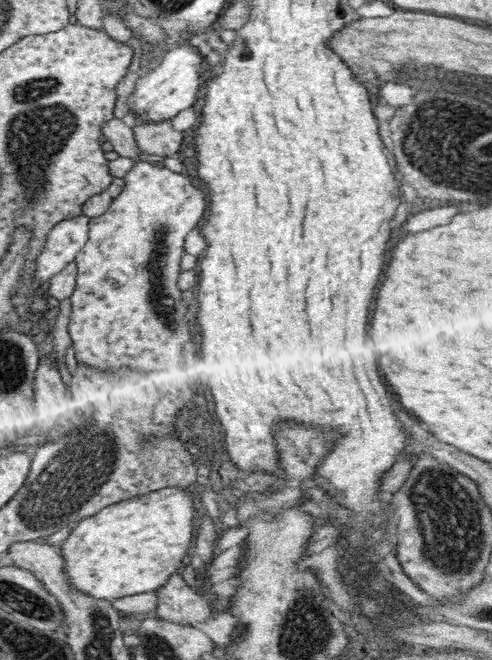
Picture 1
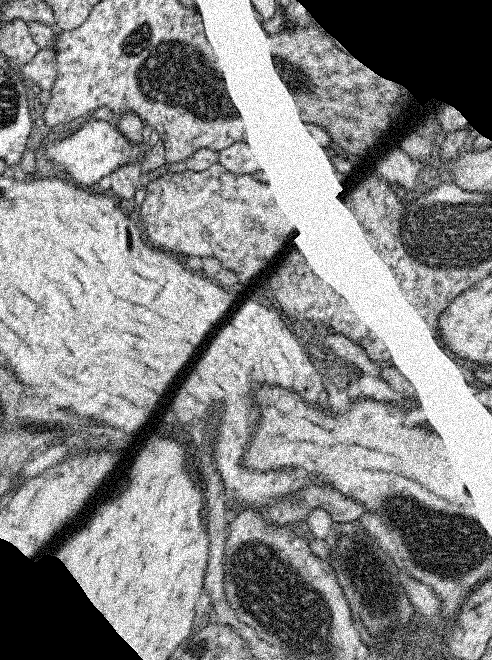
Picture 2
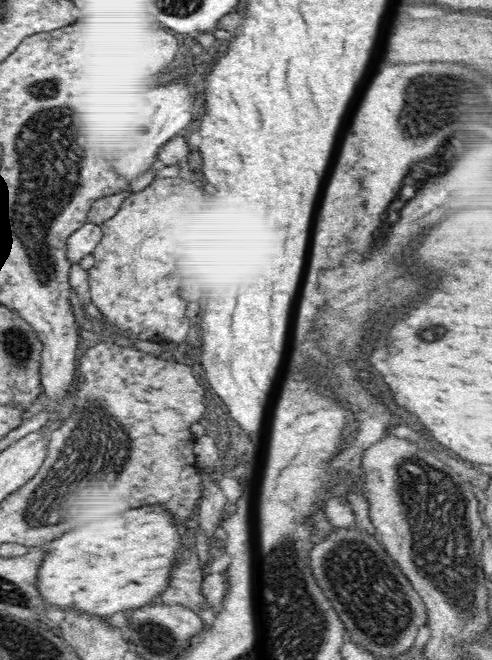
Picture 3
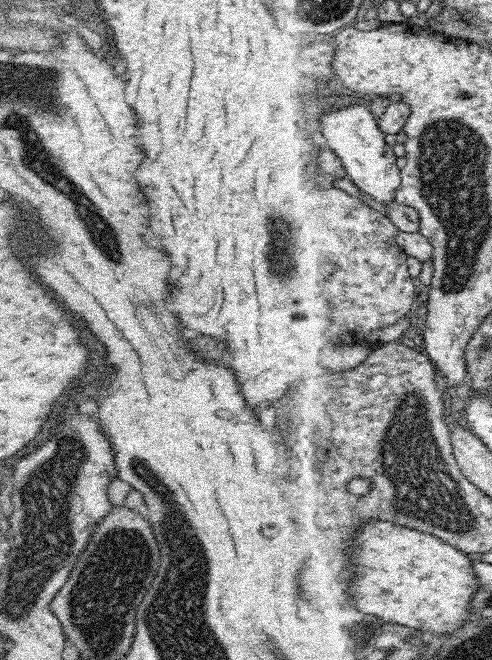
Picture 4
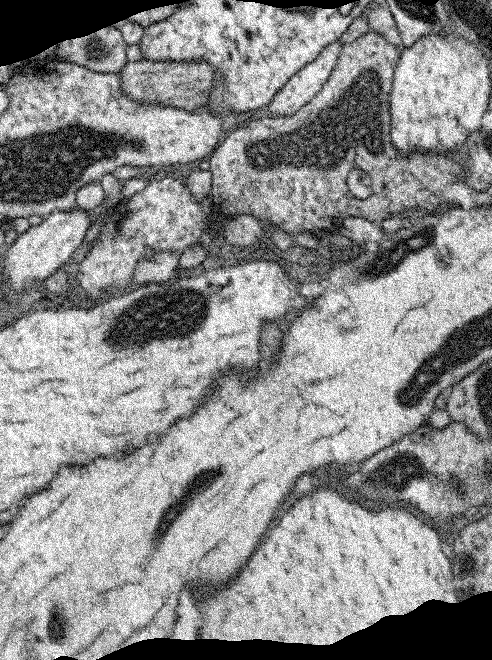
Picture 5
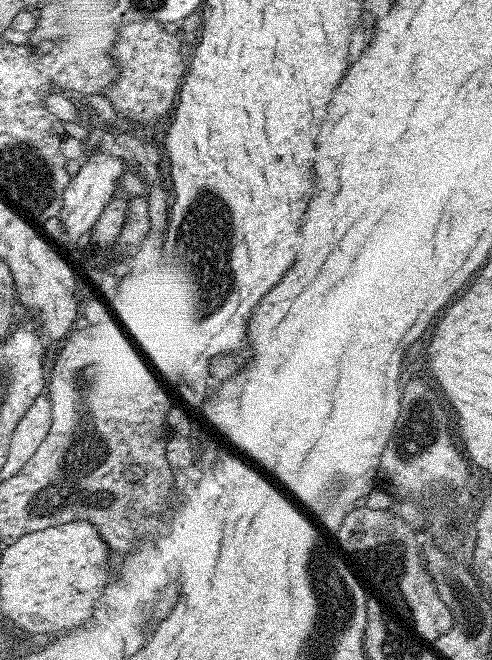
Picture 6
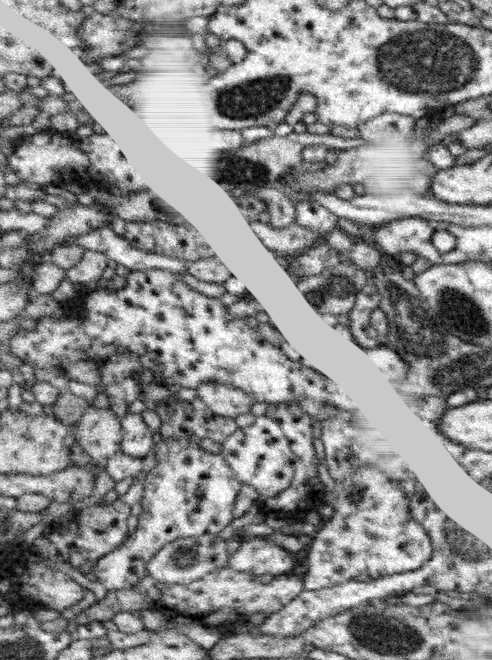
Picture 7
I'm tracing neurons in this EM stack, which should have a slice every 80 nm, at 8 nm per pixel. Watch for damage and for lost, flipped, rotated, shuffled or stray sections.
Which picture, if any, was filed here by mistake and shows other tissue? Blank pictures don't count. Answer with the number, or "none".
7

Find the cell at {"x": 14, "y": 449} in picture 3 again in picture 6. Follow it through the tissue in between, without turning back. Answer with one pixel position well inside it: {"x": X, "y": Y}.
{"x": 32, "y": 429}

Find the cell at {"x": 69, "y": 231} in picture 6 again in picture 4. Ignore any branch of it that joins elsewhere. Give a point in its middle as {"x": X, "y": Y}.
{"x": 354, "y": 134}

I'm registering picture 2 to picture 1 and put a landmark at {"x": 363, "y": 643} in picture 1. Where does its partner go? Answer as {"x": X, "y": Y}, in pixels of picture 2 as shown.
{"x": 421, "y": 593}

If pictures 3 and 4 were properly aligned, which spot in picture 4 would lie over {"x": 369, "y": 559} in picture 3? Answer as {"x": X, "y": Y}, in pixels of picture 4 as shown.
{"x": 111, "y": 552}

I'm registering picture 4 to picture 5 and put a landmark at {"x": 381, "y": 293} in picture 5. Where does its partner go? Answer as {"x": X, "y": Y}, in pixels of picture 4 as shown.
{"x": 248, "y": 462}

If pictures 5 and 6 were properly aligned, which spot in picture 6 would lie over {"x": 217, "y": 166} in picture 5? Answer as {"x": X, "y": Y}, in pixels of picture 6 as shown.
{"x": 86, "y": 338}

